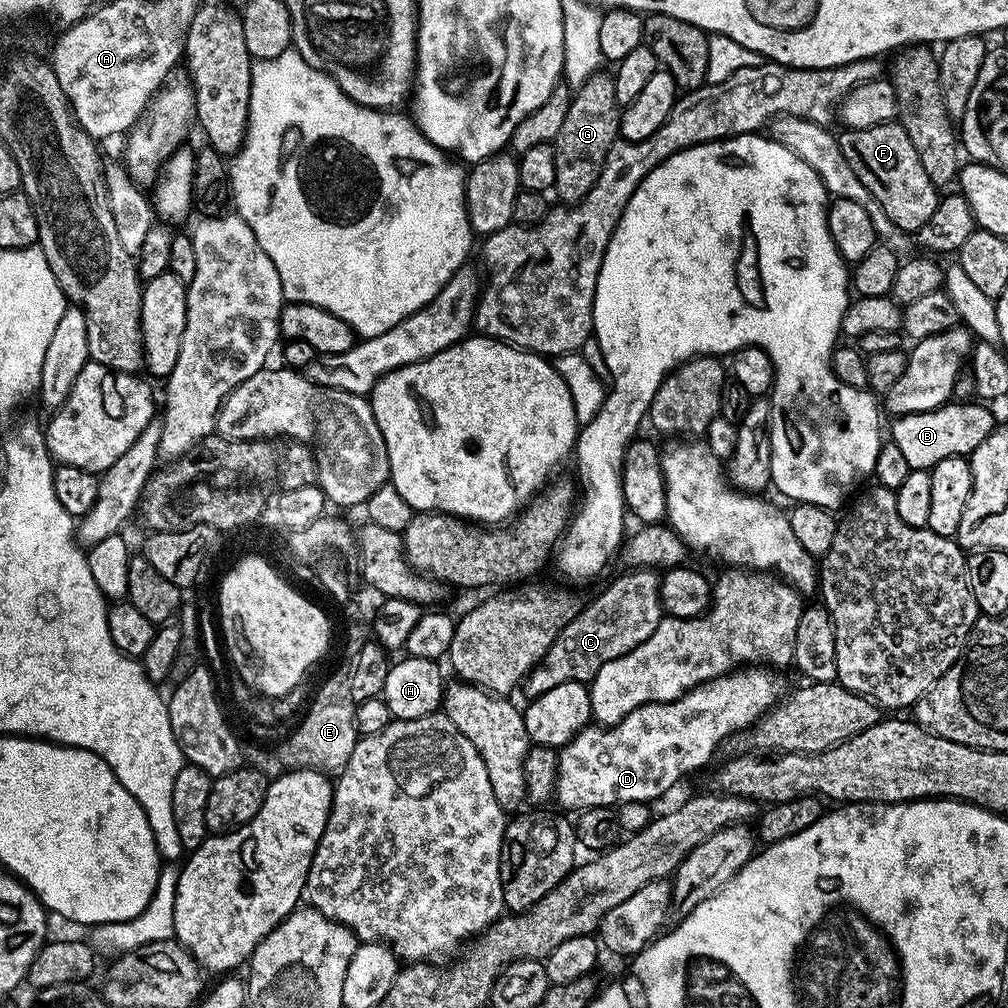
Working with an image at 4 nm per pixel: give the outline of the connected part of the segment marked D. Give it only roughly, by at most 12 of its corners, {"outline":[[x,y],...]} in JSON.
{"outline":[[764,666],[559,749],[559,807],[655,802],[785,695]]}

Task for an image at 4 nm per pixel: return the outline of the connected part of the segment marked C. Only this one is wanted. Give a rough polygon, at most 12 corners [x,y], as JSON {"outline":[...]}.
{"outline":[[631,569],[559,632],[522,686],[591,683],[664,618],[659,573]]}

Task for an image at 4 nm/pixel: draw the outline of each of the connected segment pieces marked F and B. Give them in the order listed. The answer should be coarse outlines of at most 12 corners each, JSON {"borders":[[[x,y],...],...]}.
{"borders":[[[899,122],[838,139],[893,229],[915,234],[938,190]],[[949,402],[895,417],[911,469],[971,457],[996,427],[991,407]]]}

